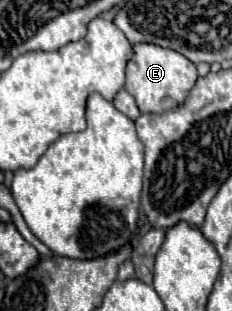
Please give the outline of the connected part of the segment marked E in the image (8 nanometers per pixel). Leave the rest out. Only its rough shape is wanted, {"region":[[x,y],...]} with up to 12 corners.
{"region":[[133,45],[125,89],[141,113],[185,103],[197,67],[159,45]]}

